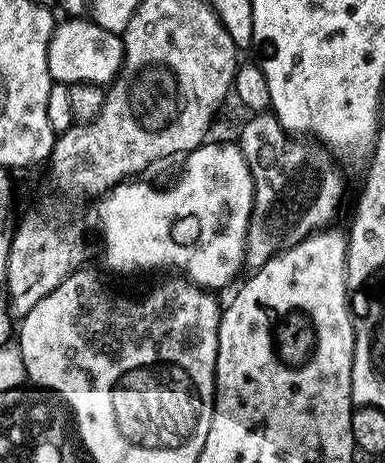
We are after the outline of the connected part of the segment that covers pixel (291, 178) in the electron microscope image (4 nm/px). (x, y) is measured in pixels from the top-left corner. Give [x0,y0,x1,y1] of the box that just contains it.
[240,111,346,270]

